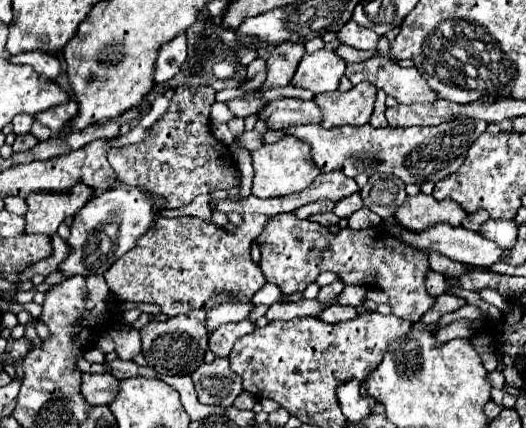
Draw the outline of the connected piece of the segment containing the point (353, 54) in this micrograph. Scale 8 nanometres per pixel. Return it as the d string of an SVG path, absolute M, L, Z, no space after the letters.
M343 43L335 49L335 53L337 53L341 59L345 59L347 63L355 63L355 61L363 61L363 59L370 59L374 56L382 56L378 50L362 51L355 49L355 47L347 47L347 45L343 45Z

